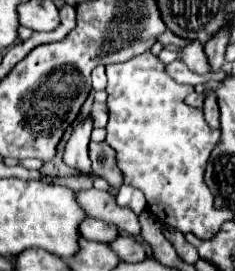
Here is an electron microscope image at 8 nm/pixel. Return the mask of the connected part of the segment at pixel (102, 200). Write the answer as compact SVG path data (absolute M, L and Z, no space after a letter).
M88 189L88 191L78 191L76 193L80 205L86 209L88 217L96 217L102 221L108 221L112 225L116 225L118 229L138 237L140 235L140 223L138 217L130 211L124 209L116 203L116 199L112 195L108 195L106 191L96 191L96 189Z

